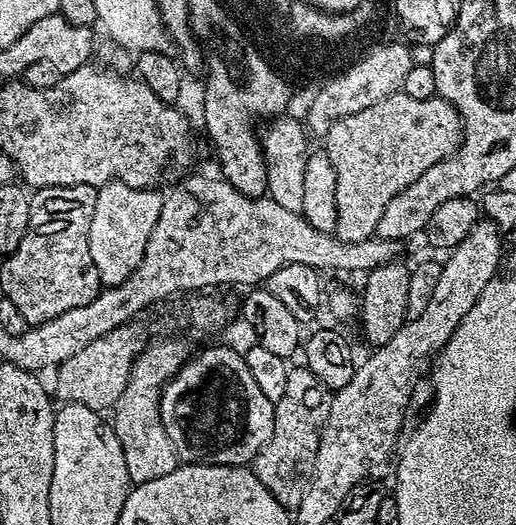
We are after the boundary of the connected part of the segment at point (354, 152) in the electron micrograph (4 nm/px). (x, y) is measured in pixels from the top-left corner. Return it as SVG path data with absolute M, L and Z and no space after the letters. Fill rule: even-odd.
M400 92L332 123L325 135L325 152L337 172L337 228L334 237L340 242L363 242L366 238L376 237L375 229L389 200L393 200L397 192L405 192L405 188L409 188L417 176L433 168L433 164L448 158L462 140L463 121L459 119L457 108L438 96L413 100L413 96Z

